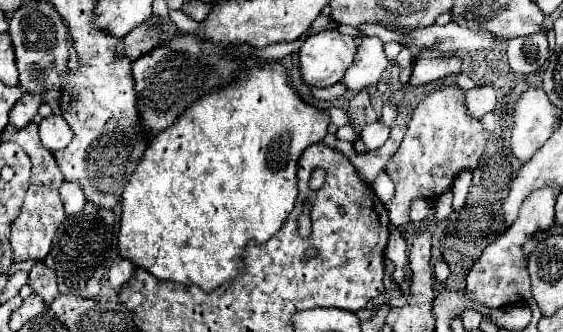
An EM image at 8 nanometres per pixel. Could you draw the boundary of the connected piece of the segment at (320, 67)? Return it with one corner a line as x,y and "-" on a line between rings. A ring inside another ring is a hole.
325,30
313,36
307,36
303,46
299,48
299,70
307,84
325,88
335,82
339,82
347,70
347,66
353,62
353,56
357,52
357,44
351,36
343,36
337,30

